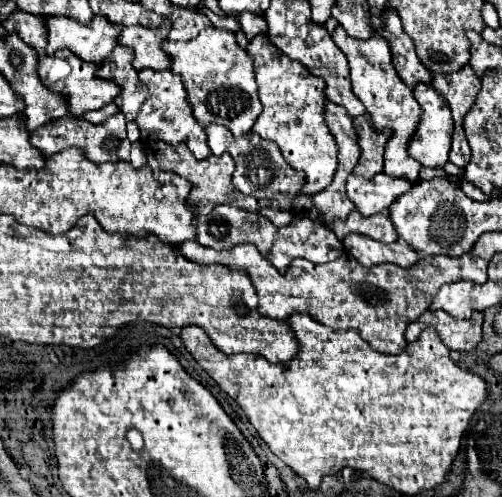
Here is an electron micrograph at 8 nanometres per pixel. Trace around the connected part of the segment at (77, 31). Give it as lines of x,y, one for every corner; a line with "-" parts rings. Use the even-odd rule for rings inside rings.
95,16
91,26
81,26
71,18
49,18
49,44
47,52
53,54
59,48
73,50
87,62
103,62
115,46
119,46
121,26
109,22
103,16

